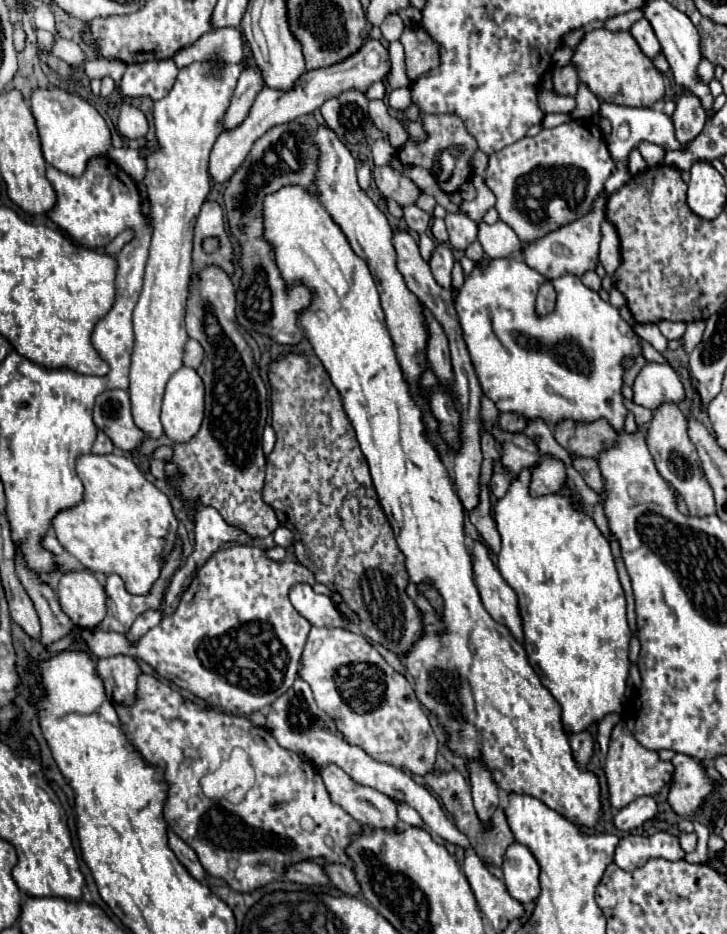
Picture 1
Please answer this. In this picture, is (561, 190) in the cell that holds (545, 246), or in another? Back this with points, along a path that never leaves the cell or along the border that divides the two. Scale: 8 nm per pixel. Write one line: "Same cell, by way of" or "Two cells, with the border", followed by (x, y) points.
Two cells, with the border (523, 244), (535, 241), (583, 217), (590, 210), (596, 197), (603, 192)

